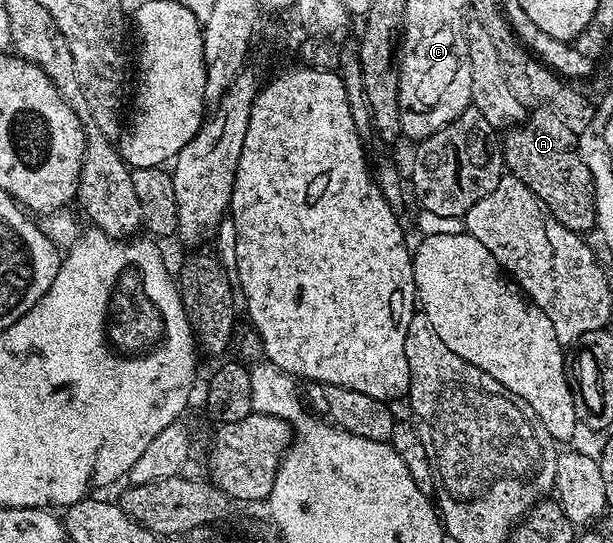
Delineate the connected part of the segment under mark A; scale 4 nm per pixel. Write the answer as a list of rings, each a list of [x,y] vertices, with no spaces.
[[[536,107],[518,126],[502,137],[506,171],[516,176],[569,230],[580,234],[596,227],[595,183],[579,153],[577,133],[550,108]]]

